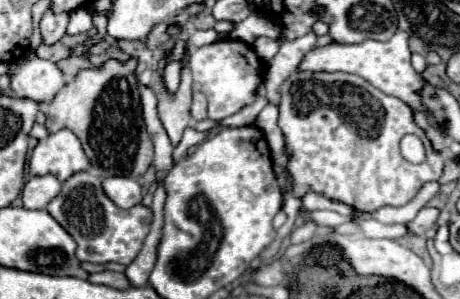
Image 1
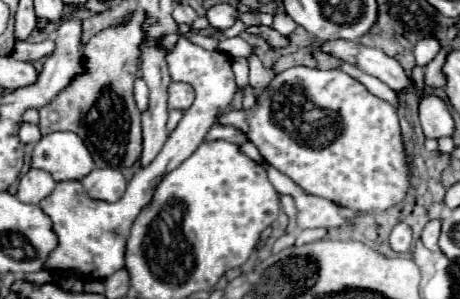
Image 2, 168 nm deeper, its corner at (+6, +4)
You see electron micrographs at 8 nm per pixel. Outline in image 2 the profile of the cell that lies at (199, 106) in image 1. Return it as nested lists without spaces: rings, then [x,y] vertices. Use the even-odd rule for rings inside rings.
[[[172,82],[168,86],[168,108],[186,110],[186,108],[190,108],[192,102],[194,102],[194,90],[190,88],[190,84]]]

